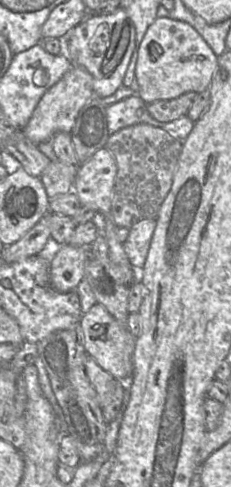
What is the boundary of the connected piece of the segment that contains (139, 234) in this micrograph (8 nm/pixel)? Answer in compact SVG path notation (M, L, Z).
M147 218L138 221L129 229L123 248L133 268L144 267L155 226L156 220Z

